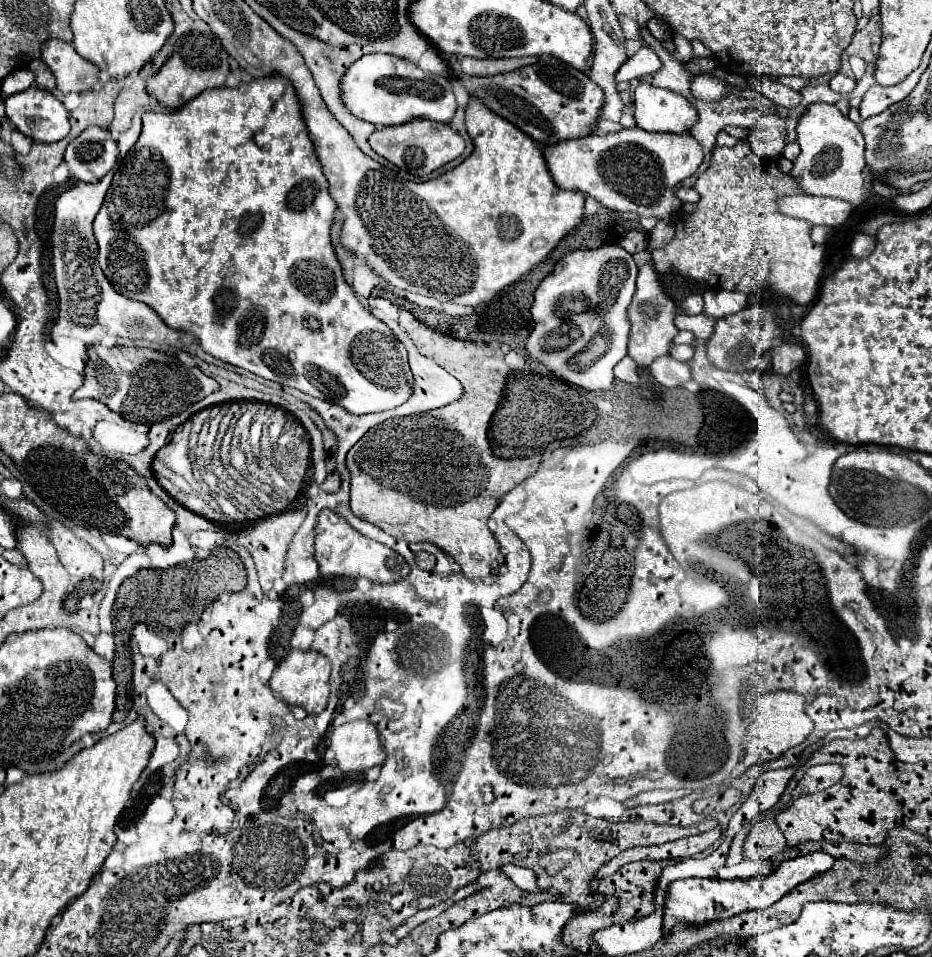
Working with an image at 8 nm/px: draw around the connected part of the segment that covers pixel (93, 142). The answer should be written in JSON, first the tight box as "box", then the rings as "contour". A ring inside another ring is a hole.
{"box":[65,127,117,183],"contour":[[[87,127],[67,145],[65,163],[71,177],[87,183],[97,183],[115,165],[117,155],[117,143],[111,139],[107,129]]]}

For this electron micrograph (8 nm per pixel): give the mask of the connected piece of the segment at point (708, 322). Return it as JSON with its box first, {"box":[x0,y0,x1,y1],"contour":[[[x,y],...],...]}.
{"box":[675,313,715,341],"contour":[[[705,313],[701,315],[695,315],[695,317],[687,317],[687,315],[677,315],[675,317],[675,323],[679,329],[689,329],[695,333],[697,339],[703,339],[707,341],[713,333],[713,327],[715,327],[715,319],[707,317]]]}

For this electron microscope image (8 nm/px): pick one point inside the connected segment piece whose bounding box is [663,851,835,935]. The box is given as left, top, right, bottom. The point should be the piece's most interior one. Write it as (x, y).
(696, 900)

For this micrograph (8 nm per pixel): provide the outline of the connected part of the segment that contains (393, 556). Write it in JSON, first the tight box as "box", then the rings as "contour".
{"box":[315,509,409,583],"contour":[[[325,509],[317,517],[315,525],[315,561],[319,563],[319,575],[329,579],[329,577],[367,577],[373,583],[395,583],[401,581],[409,575],[409,565],[401,555],[395,551],[389,551],[389,547],[363,537],[357,533],[353,527],[347,525],[347,521]]]}

